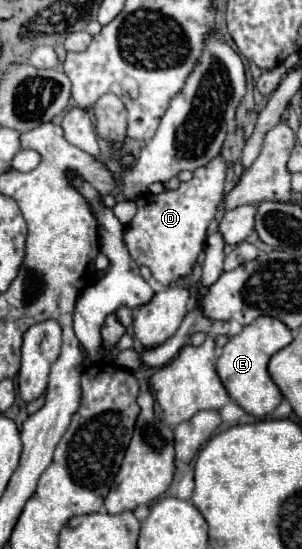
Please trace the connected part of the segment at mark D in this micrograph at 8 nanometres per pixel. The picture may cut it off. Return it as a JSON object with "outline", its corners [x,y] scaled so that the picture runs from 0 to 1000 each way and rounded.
{"outline":[[[715,284],[682,302],[649,306],[642,324],[629,332],[603,332],[589,346],[550,346],[517,357],[477,353],[450,361],[457,386],[411,419],[411,441],[450,481],[490,485],[523,514],[563,517],[570,510],[629,499],[642,488],[649,470],[675,452],[682,415],[715,393],[742,361],[735,353],[748,335],[748,310],[748,288]]]}

